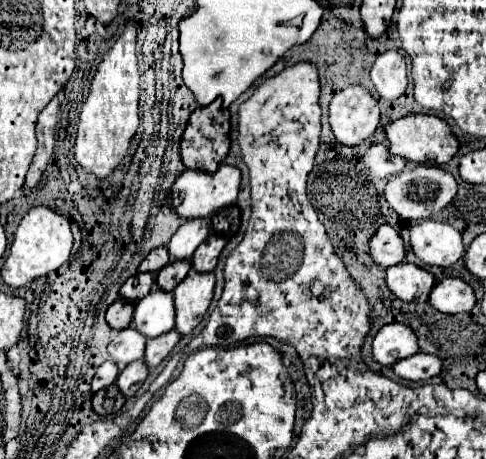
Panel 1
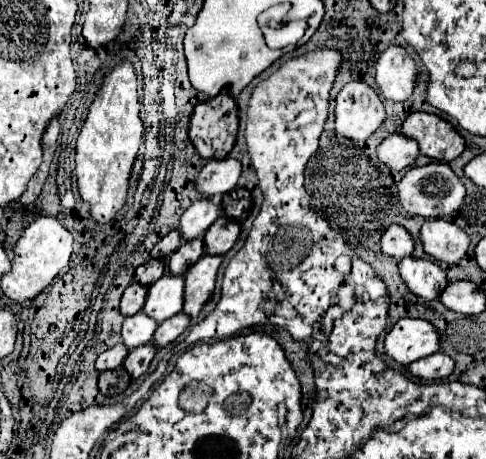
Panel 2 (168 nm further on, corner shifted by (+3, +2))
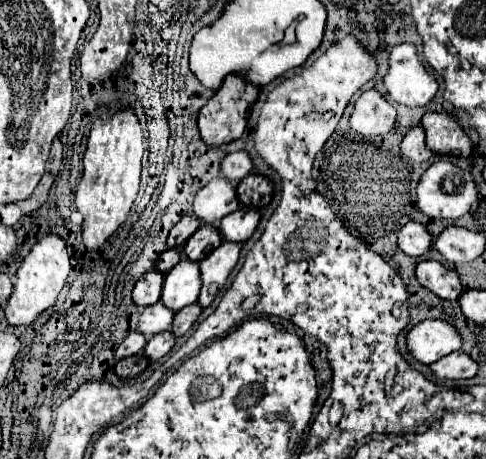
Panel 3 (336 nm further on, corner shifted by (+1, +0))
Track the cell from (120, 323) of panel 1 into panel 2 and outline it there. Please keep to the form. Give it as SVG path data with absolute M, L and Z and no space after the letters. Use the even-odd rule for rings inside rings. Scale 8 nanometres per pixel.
M132 282L128 286L128 290L124 292L124 296L122 296L122 302L120 302L122 314L132 316L132 314L140 312L144 308L146 294L148 294L148 286L142 286L140 282Z

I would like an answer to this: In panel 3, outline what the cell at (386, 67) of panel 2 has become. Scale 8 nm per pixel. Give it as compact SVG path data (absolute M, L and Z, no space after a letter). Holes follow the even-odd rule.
M398 44L390 52L384 86L390 98L404 106L426 106L438 90L438 82L416 56L414 44Z

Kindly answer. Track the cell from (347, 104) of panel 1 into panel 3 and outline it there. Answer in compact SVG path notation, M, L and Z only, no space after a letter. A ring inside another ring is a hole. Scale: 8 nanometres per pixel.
M366 90L354 104L350 128L360 136L378 136L390 132L394 120L396 108L378 90Z

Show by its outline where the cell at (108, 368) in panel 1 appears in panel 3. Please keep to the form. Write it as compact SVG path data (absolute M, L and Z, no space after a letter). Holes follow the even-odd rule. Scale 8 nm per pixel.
M132 332L132 334L116 348L114 356L116 356L116 360L122 360L122 358L128 358L128 356L132 356L132 354L138 354L138 352L144 348L144 344L146 344L146 340L142 338L142 334Z

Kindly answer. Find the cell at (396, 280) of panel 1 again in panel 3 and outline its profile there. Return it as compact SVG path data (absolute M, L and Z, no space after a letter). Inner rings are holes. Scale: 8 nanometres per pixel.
M420 260L416 266L418 282L442 300L456 300L464 290L458 274L436 260Z

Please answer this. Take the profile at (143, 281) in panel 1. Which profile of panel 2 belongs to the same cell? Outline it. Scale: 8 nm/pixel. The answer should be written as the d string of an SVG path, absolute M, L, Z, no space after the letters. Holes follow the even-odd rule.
M156 258L156 260L148 260L146 264L138 266L136 270L136 280L144 286L150 286L152 282L156 282L162 274L166 272L166 262L164 258Z

